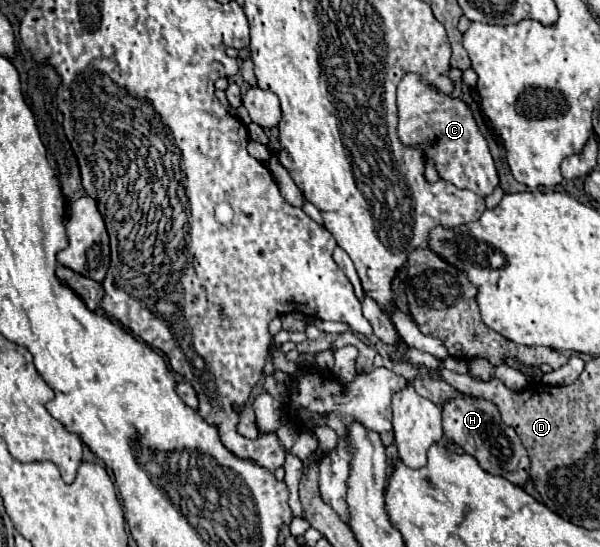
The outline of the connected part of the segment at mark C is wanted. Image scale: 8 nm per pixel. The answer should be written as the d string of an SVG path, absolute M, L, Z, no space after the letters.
M408 73L398 85L398 135L406 147L420 147L426 159L434 161L438 175L460 187L486 197L498 185L498 173L488 143L480 133L470 107L458 97L436 91L422 83L420 75Z

